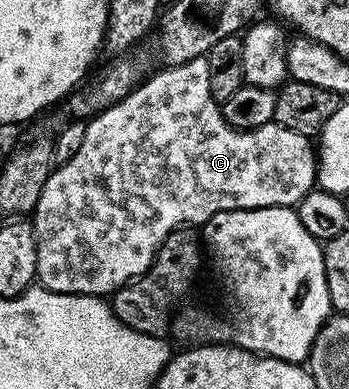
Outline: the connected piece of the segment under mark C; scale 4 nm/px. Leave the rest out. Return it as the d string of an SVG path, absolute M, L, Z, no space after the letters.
M197 57L188 63L159 68L155 77L147 76L134 88L126 98L120 99L112 107L102 110L95 117L86 121L84 141L76 155L67 162L59 164L50 174L48 183L44 183L44 191L36 203L32 214L34 238L36 239L36 278L37 284L44 289L57 293L79 293L85 297L105 298L112 295L123 285L129 285L137 277L148 271L154 261L158 249L168 239L174 229L201 227L212 215L220 211L236 211L237 209L263 209L264 207L297 206L305 193L309 193L316 185L316 145L313 140L296 131L288 131L281 127L265 129L233 129L224 119L222 106L212 99L212 91L208 87L208 63L205 57Z

